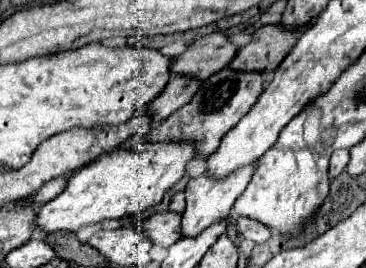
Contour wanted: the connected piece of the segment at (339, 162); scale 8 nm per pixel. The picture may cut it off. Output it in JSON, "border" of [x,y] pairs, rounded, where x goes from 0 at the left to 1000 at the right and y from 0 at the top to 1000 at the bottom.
{"border":[[[923,556],[923,563],[907,571],[907,586],[902,586],[902,668],[923,660],[945,631],[951,593],[956,593],[951,556]]]}

